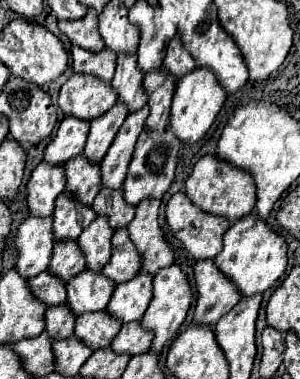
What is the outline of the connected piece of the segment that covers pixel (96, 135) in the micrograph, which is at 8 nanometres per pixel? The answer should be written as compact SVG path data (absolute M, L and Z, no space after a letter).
M117 101L113 109L109 109L107 113L103 113L101 117L91 121L87 143L85 143L85 149L83 149L83 155L91 163L99 163L105 157L105 153L107 153L113 137L117 135L119 127L123 125L125 117L127 117L127 109L125 109L123 103Z

